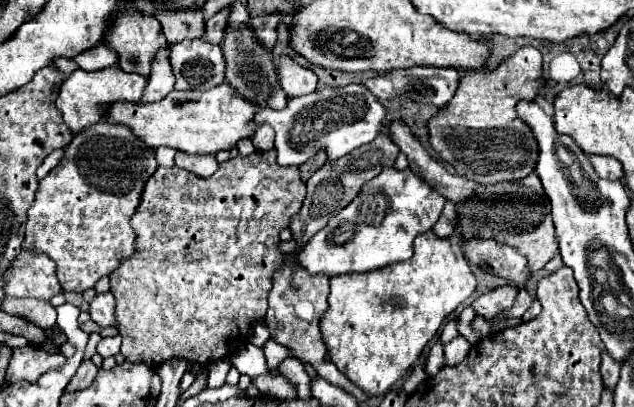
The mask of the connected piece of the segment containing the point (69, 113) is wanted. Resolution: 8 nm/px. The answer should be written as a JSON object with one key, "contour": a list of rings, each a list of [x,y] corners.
{"contour":[[[116,66],[96,70],[96,72],[84,72],[74,70],[70,78],[66,78],[60,86],[60,94],[56,98],[56,106],[64,116],[64,122],[74,134],[81,132],[84,128],[92,126],[100,121],[100,106],[112,104],[116,100],[128,100],[128,102],[140,102],[142,92],[148,84],[148,78],[134,72],[124,72]]]}

